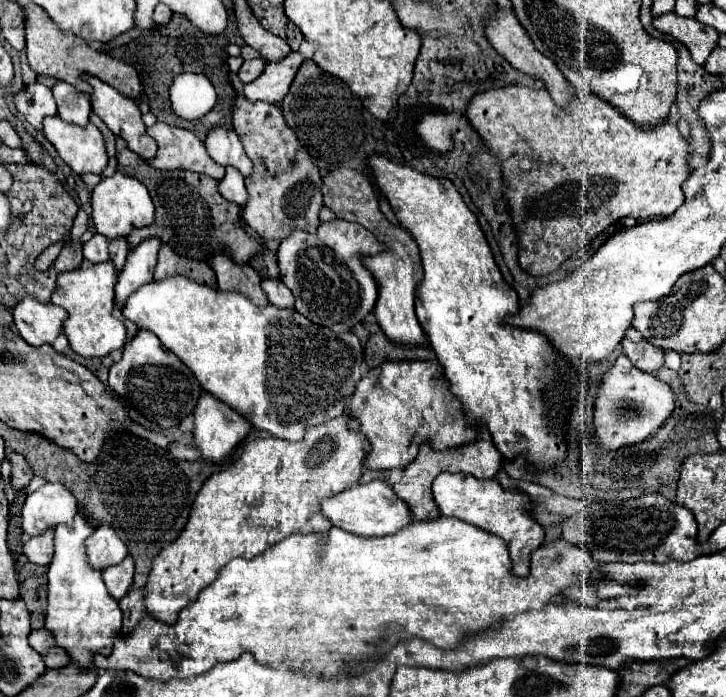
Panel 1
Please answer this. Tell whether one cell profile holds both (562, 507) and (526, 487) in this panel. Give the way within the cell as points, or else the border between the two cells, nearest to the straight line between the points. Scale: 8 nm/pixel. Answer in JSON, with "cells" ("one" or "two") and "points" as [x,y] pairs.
{"cells":"one","points":[[545,495]]}

